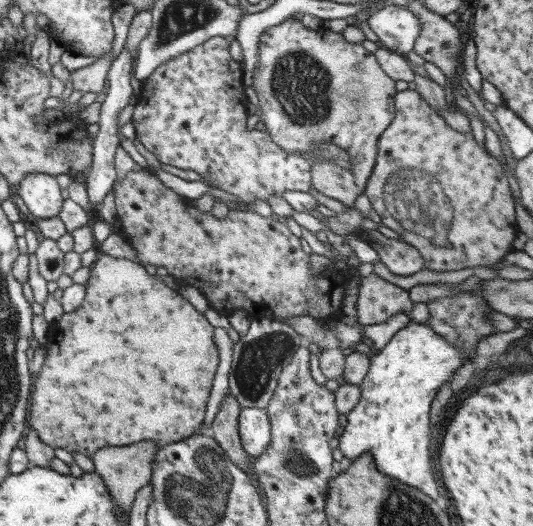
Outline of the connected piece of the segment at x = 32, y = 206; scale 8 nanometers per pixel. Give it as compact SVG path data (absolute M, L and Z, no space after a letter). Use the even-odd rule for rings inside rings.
M30 173L19 183L18 195L28 209L40 219L56 217L63 206L62 193L56 177Z

